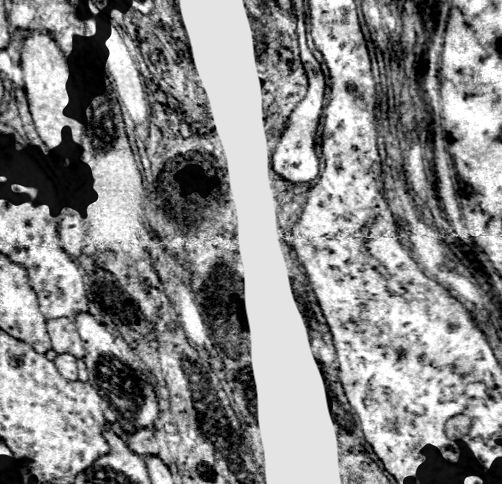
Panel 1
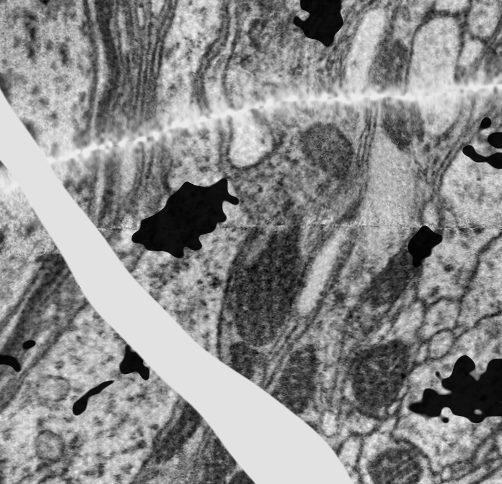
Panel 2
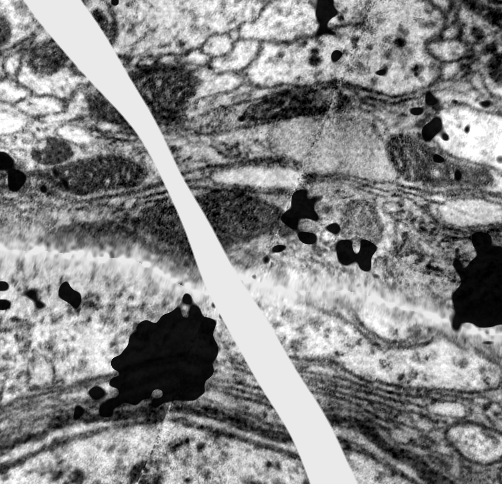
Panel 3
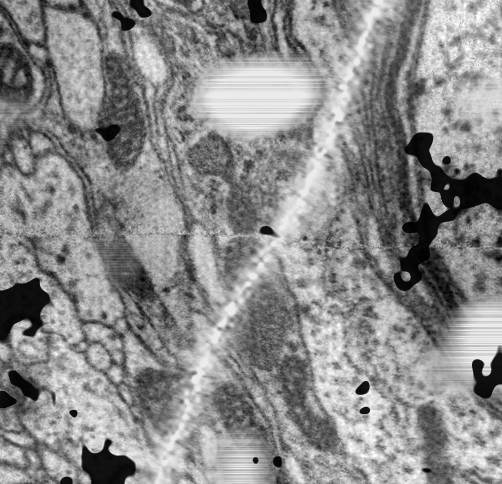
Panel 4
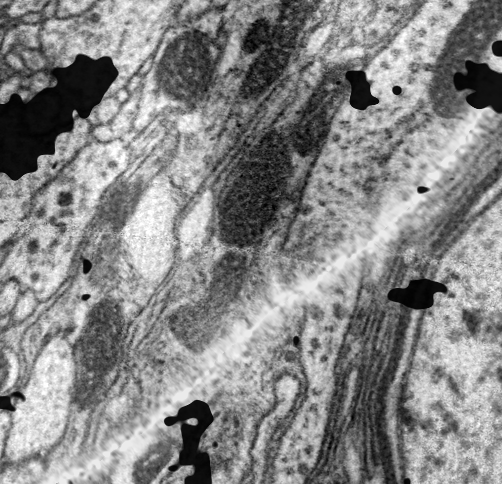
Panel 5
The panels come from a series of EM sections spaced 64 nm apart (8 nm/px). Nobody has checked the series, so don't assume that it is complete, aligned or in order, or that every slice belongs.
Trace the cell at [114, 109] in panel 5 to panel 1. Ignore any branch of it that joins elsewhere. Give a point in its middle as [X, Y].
[66, 365]

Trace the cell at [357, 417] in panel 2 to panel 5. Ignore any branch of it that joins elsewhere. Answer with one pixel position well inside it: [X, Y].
[208, 23]

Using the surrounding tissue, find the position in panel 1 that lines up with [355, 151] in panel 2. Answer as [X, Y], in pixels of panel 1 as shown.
[157, 173]

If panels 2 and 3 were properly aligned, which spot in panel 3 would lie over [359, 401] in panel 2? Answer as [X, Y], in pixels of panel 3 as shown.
[108, 111]

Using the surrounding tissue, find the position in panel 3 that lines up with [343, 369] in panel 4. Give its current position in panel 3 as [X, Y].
[83, 288]

